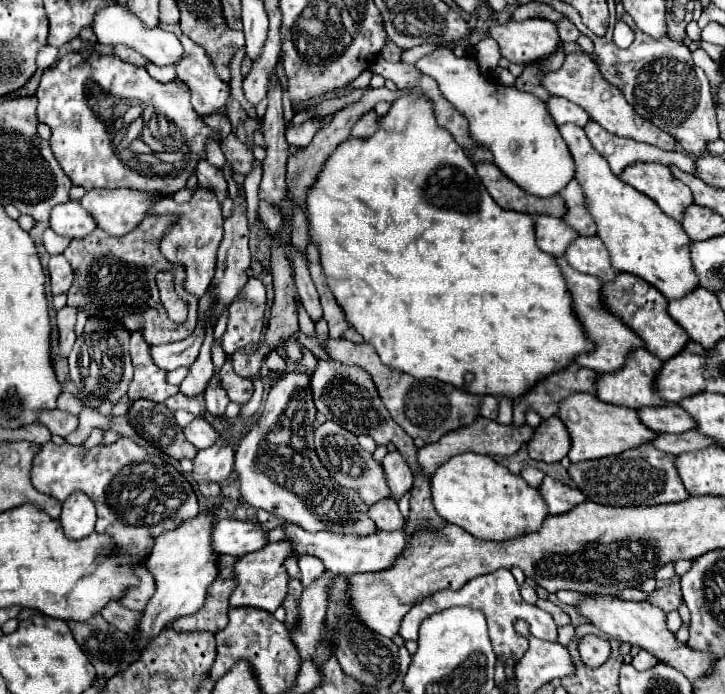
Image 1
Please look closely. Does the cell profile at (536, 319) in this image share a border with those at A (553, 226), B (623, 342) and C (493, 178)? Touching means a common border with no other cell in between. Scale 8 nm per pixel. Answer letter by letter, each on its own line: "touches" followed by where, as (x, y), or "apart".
A: touches (536, 242)
B: touches (575, 311)
C: touches (494, 199)

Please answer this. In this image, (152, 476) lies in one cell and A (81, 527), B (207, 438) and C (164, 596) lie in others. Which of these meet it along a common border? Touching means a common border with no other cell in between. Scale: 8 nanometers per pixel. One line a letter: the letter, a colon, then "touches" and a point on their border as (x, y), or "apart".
A: touches (90, 499)
B: apart
C: touches (167, 531)

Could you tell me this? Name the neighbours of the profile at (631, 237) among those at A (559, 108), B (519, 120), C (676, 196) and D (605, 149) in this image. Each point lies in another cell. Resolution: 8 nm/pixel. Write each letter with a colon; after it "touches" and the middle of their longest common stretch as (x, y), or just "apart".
A: touches (572, 123)
B: touches (569, 150)
C: touches (650, 199)
D: touches (599, 153)

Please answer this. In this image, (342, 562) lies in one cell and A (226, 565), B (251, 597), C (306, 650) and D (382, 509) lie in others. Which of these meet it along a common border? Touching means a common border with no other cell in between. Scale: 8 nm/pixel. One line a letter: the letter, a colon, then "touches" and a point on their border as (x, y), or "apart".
A: apart
B: touches (291, 545)
C: touches (330, 571)
D: touches (392, 531)

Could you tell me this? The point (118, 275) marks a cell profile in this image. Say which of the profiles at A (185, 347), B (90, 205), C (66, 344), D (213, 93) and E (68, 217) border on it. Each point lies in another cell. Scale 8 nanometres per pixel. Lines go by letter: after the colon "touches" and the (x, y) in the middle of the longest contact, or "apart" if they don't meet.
A: touches (160, 344)
B: touches (124, 234)
C: touches (73, 306)
D: apart
E: touches (85, 235)

